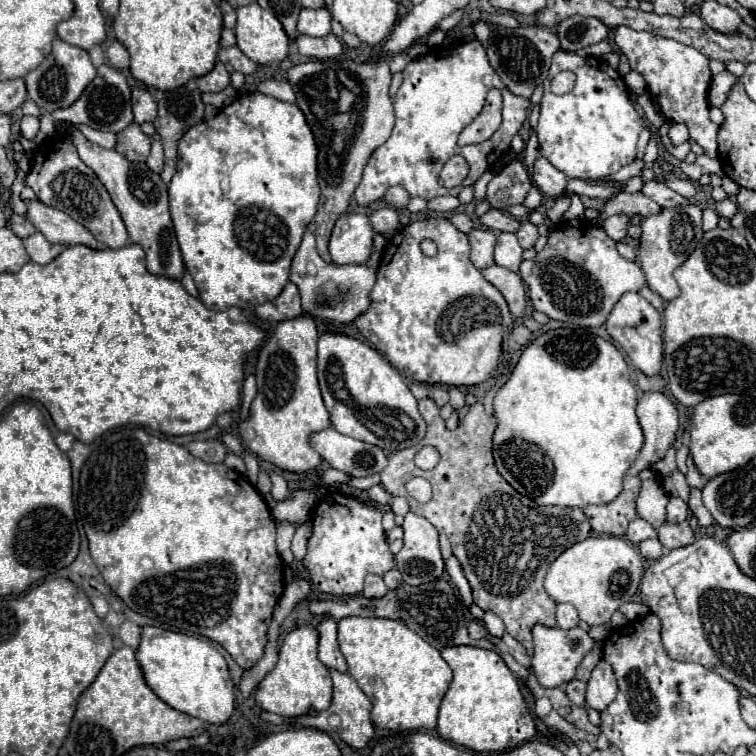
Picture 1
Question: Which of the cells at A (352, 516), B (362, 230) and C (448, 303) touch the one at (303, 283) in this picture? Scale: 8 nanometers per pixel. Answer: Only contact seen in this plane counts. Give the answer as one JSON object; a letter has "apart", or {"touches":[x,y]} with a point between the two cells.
{"A":"apart","B":{"touches":[345,264]},"C":{"touches":[370,297]}}

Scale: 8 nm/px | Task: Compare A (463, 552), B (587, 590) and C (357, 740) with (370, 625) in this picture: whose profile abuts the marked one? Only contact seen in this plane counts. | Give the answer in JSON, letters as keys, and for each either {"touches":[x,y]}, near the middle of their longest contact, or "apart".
{"A":"apart","B":"apart","C":{"touches":[365,695]}}

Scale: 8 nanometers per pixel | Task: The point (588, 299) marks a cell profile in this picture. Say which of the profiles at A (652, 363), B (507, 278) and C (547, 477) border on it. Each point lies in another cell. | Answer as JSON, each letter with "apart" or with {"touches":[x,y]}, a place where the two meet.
{"A":{"touches":[617,302]},"B":{"touches":[525,283]},"C":{"touches":[579,327]}}

